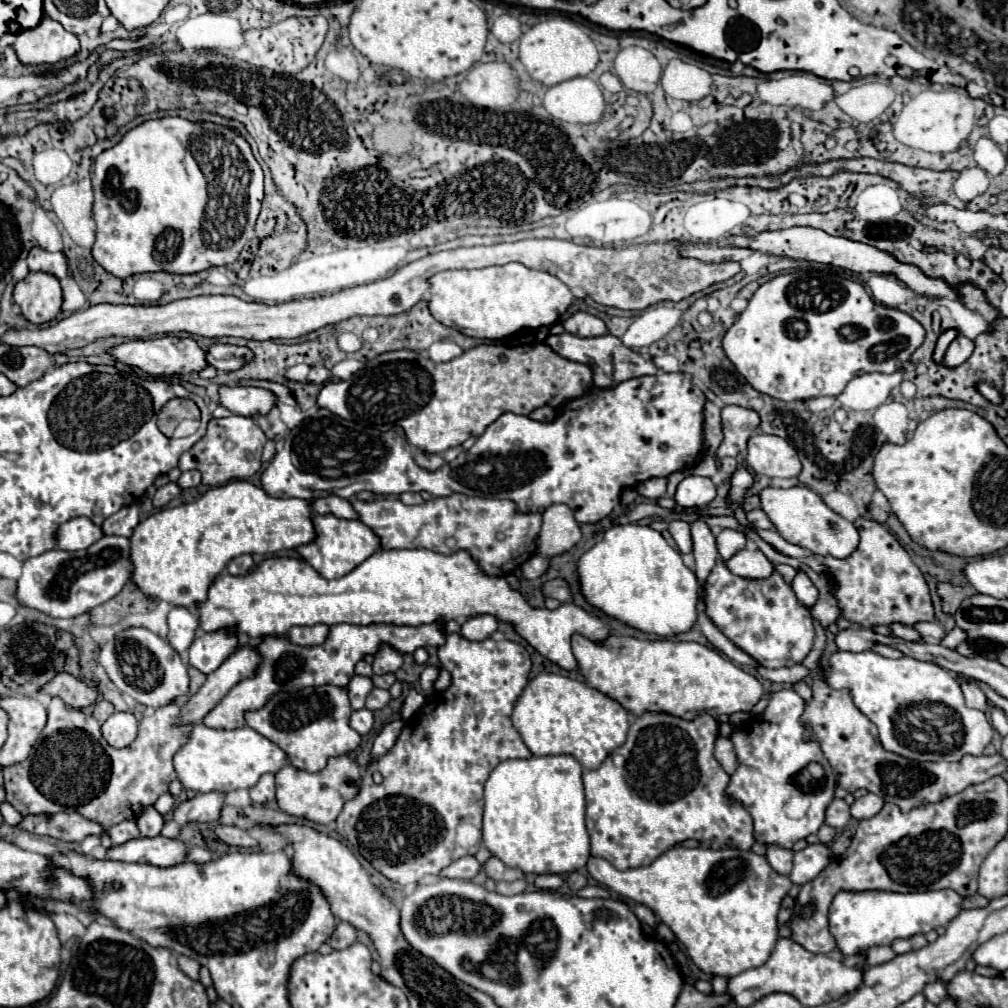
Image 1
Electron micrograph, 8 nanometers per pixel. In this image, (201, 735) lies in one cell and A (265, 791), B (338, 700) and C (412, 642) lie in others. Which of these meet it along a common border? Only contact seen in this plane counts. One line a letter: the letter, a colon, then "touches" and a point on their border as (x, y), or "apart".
A: touches (261, 776)
B: touches (269, 741)
C: touches (222, 728)

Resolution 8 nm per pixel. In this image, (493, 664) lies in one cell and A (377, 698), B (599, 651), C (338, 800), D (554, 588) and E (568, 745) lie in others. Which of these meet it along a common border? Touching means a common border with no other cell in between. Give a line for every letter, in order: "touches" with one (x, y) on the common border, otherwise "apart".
A: apart
B: apart
C: touches (351, 799)
D: apart
E: touches (513, 724)

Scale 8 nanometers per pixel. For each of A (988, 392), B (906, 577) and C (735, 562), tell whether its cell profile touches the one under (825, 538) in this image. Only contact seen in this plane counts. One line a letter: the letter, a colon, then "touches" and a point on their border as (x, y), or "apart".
A: apart
B: touches (852, 551)
C: apart

